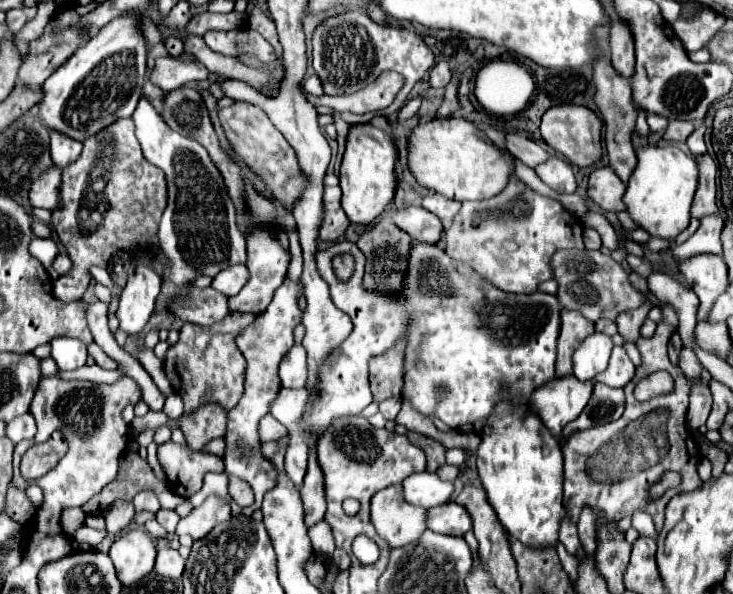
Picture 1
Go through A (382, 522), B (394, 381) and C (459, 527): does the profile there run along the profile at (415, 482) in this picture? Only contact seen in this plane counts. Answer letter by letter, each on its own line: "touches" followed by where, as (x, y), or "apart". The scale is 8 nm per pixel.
A: touches (408, 501)
B: apart
C: touches (439, 504)

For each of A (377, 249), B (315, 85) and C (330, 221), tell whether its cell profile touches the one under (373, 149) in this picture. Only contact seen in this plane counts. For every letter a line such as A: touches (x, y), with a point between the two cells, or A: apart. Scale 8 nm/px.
A: touches (373, 222)
B: apart
C: touches (342, 207)

